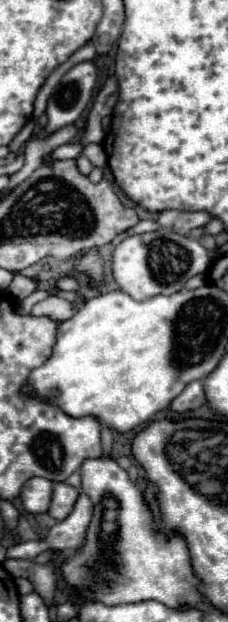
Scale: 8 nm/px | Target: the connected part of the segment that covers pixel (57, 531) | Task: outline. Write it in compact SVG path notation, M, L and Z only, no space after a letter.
M81 494L79 500L75 502L73 512L49 530L45 542L49 544L51 550L83 548L87 540L87 528L91 524L91 516L93 516L93 504L85 494Z

